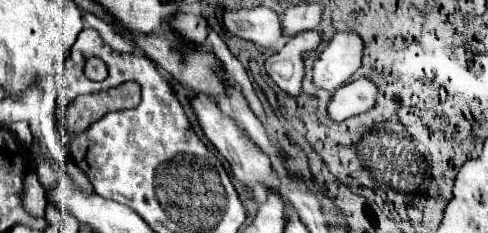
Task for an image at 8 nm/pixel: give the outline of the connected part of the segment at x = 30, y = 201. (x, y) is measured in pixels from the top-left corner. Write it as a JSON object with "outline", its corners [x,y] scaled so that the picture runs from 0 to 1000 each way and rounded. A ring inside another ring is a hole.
{"outline":[[[64,734],[49,777],[47,888],[70,931],[90,931],[94,850],[92,815],[76,777],[76,742]]]}

